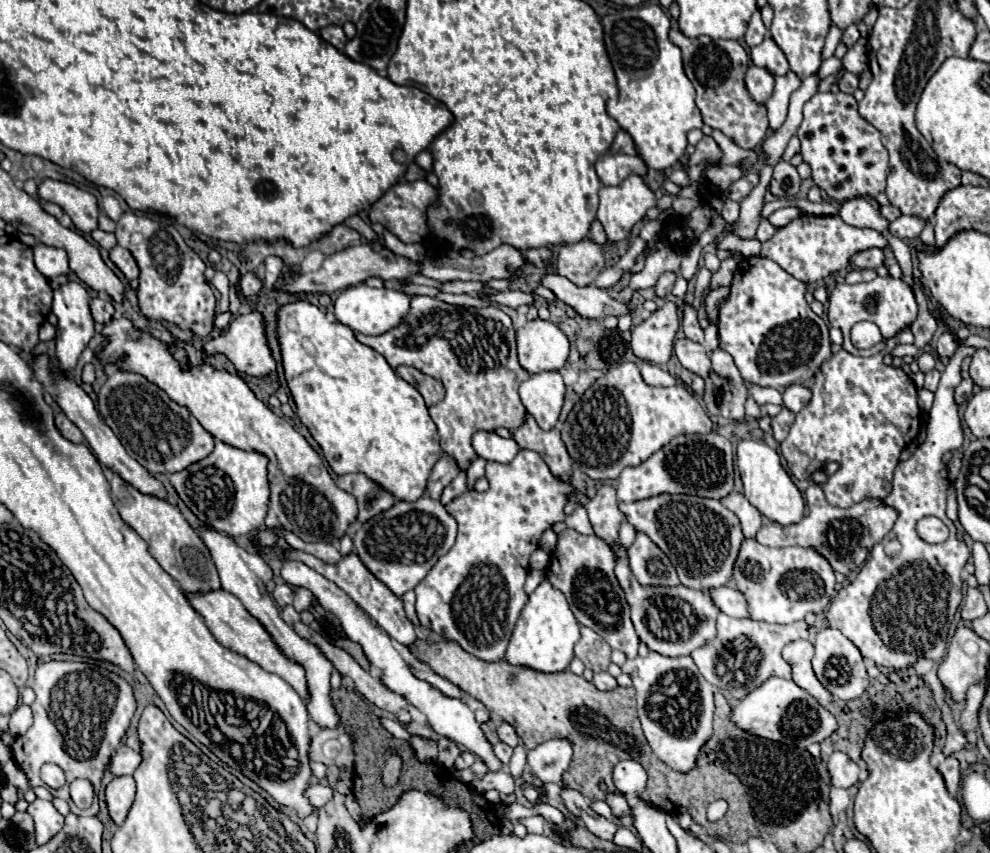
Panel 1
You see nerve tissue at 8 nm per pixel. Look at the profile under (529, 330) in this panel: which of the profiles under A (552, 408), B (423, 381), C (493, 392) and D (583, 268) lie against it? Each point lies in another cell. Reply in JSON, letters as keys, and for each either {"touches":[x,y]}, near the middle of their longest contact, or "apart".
{"A":{"touches":[544,371]},"B":"apart","C":{"touches":[517,356]},"D":"apart"}

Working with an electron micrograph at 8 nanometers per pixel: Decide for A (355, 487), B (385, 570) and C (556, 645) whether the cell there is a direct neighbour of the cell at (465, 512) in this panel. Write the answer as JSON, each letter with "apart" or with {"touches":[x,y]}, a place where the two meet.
{"A":"apart","B":{"touches":[449,548]},"C":{"touches":[514,625]}}

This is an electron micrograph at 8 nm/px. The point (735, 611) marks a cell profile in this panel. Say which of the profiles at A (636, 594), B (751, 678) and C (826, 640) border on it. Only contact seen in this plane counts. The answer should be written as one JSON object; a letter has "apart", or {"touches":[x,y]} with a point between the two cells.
{"A":{"touches":[713,602]},"B":{"touches":[734,617]},"C":"apart"}

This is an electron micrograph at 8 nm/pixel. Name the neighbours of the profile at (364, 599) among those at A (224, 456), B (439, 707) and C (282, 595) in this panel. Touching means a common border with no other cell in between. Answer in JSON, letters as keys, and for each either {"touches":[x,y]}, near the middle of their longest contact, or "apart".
{"A":"apart","B":{"touches":[344,592]},"C":"apart"}

